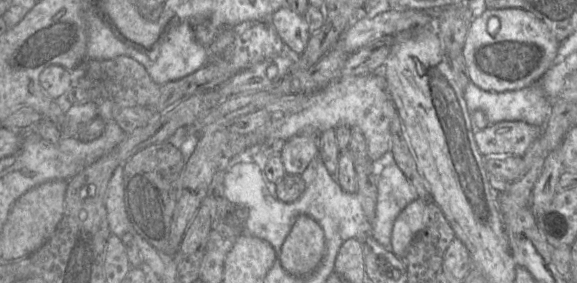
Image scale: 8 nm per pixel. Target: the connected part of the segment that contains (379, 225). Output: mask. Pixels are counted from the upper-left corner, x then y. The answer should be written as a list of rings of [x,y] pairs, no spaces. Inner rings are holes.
[[[396,163],[380,171],[377,177],[377,200],[372,236],[384,248],[391,250],[395,220],[403,209],[417,198],[416,189]]]

